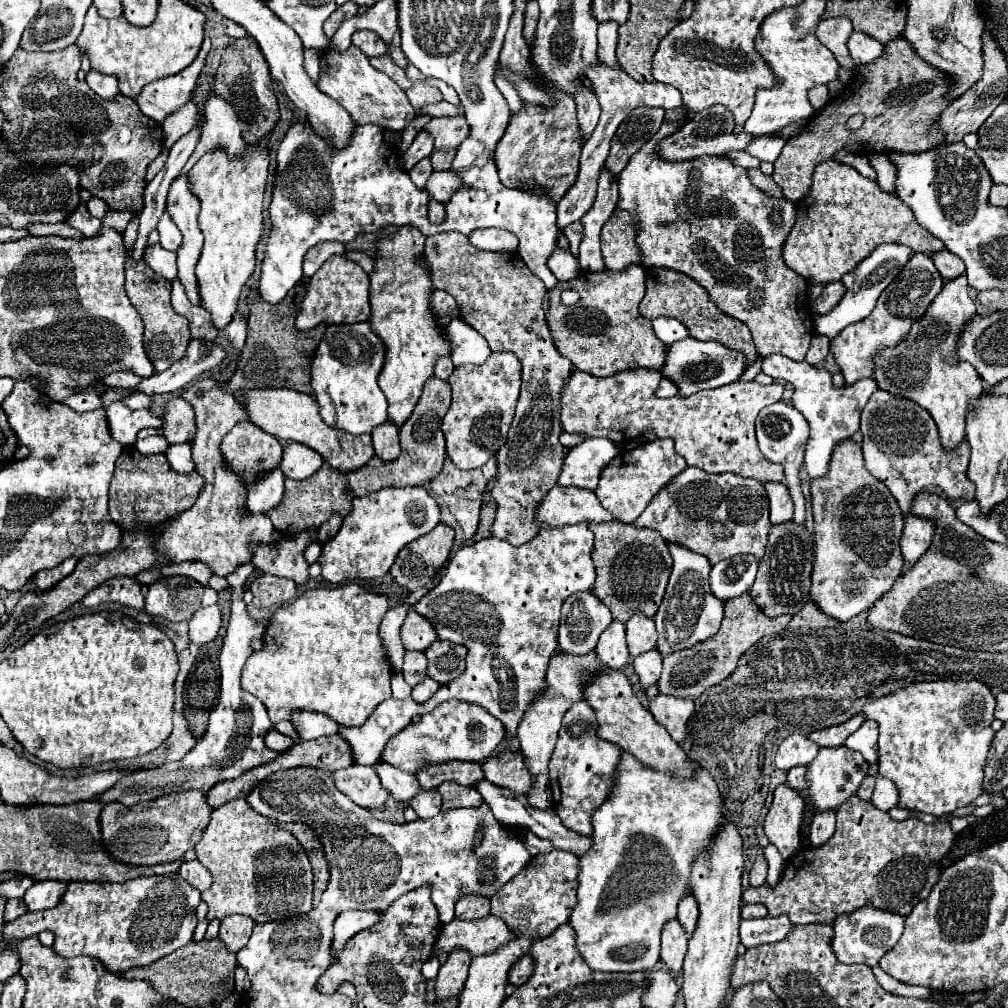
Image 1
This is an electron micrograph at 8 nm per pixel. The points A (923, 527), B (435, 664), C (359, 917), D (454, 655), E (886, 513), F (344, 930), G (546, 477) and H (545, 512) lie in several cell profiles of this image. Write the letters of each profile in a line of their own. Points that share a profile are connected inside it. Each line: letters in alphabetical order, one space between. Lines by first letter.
A
B D
C F
E
G
H

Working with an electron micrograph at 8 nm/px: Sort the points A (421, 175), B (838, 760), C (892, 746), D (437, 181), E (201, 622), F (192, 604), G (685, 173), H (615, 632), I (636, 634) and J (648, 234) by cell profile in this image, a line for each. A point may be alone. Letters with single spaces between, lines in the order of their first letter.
A
B
C
D
E
F
G J
H
I

